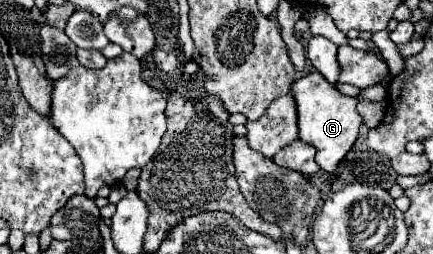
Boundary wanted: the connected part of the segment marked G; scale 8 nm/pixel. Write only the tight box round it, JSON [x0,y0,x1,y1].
[291,72,361,172]

